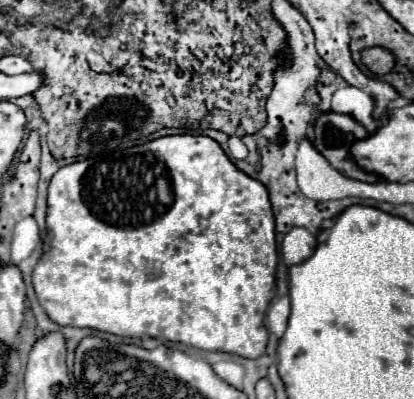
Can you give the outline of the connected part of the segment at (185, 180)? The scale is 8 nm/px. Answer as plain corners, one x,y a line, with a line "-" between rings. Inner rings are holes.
176,134
164,136
142,146
126,148
124,152
114,152
104,158
88,158
82,162
74,162
70,166
62,166
50,180
48,186
48,210
46,210
46,244
42,258
38,260
32,272
32,284
36,288
36,296
48,316
62,326
78,326
78,328
96,328
102,332
110,332
116,336
130,338
162,338
172,342
182,342
200,350
210,352
228,352
242,358
258,358
266,352
268,330
264,328
264,314
274,298
274,276
278,264
276,240
274,240
274,214
270,212
268,190
256,178
244,174
220,144
208,136
194,134
-
92,182
92,198
82,196
84,186
-
148,272
156,272
158,278
148,278

